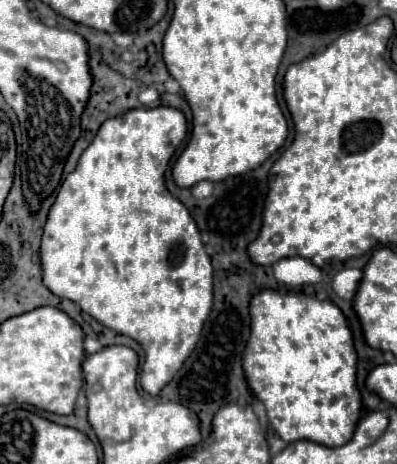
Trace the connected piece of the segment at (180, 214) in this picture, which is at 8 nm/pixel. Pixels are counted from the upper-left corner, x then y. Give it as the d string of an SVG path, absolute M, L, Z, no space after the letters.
M172 107L132 109L104 121L90 147L82 153L76 171L64 179L50 207L40 247L44 285L54 295L78 303L82 311L104 327L128 335L144 347L146 361L140 385L154 397L194 351L214 299L212 263L200 231L186 205L170 195L164 181L168 163L186 133L184 113Z

